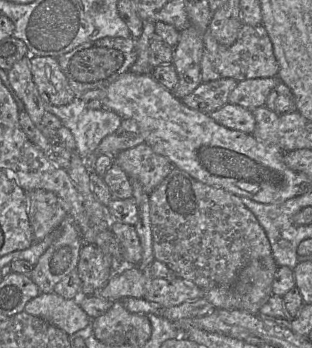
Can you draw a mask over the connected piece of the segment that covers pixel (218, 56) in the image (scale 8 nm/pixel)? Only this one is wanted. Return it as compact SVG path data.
M243 24L239 30L236 41L230 46L221 45L207 30L203 36L203 55L201 59L201 80L203 83L210 81L232 78L243 81L254 78L276 77L279 65L273 51L272 42L265 27L249 26Z

